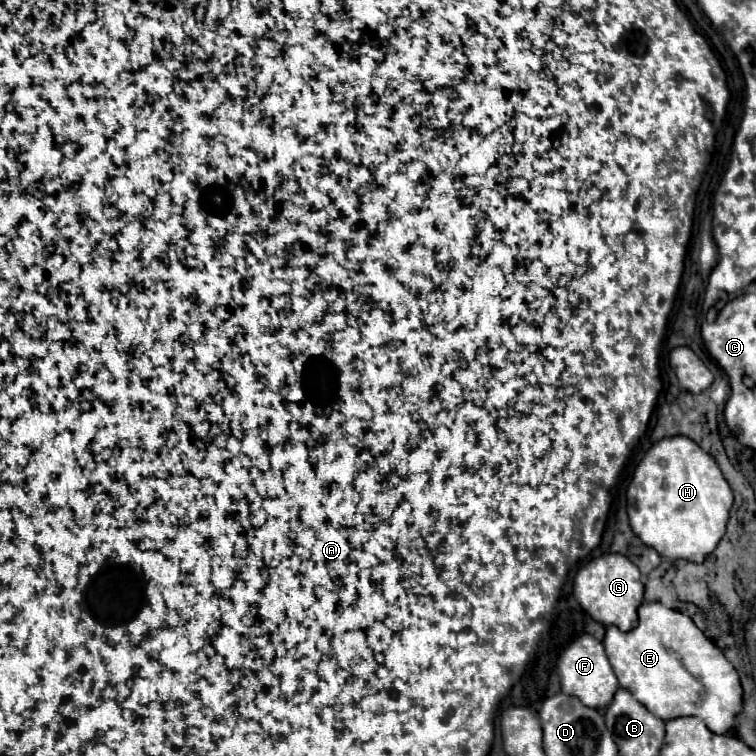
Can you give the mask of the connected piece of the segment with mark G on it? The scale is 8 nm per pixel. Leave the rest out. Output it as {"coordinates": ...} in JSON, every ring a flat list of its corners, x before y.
{"coordinates":[[605,554,597,560,591,560,583,568,579,568,573,580,573,596,581,604,581,608,597,622,611,626,615,624,619,630,629,632,637,626,637,608,643,602,645,584,641,582,639,568,621,554]]}

